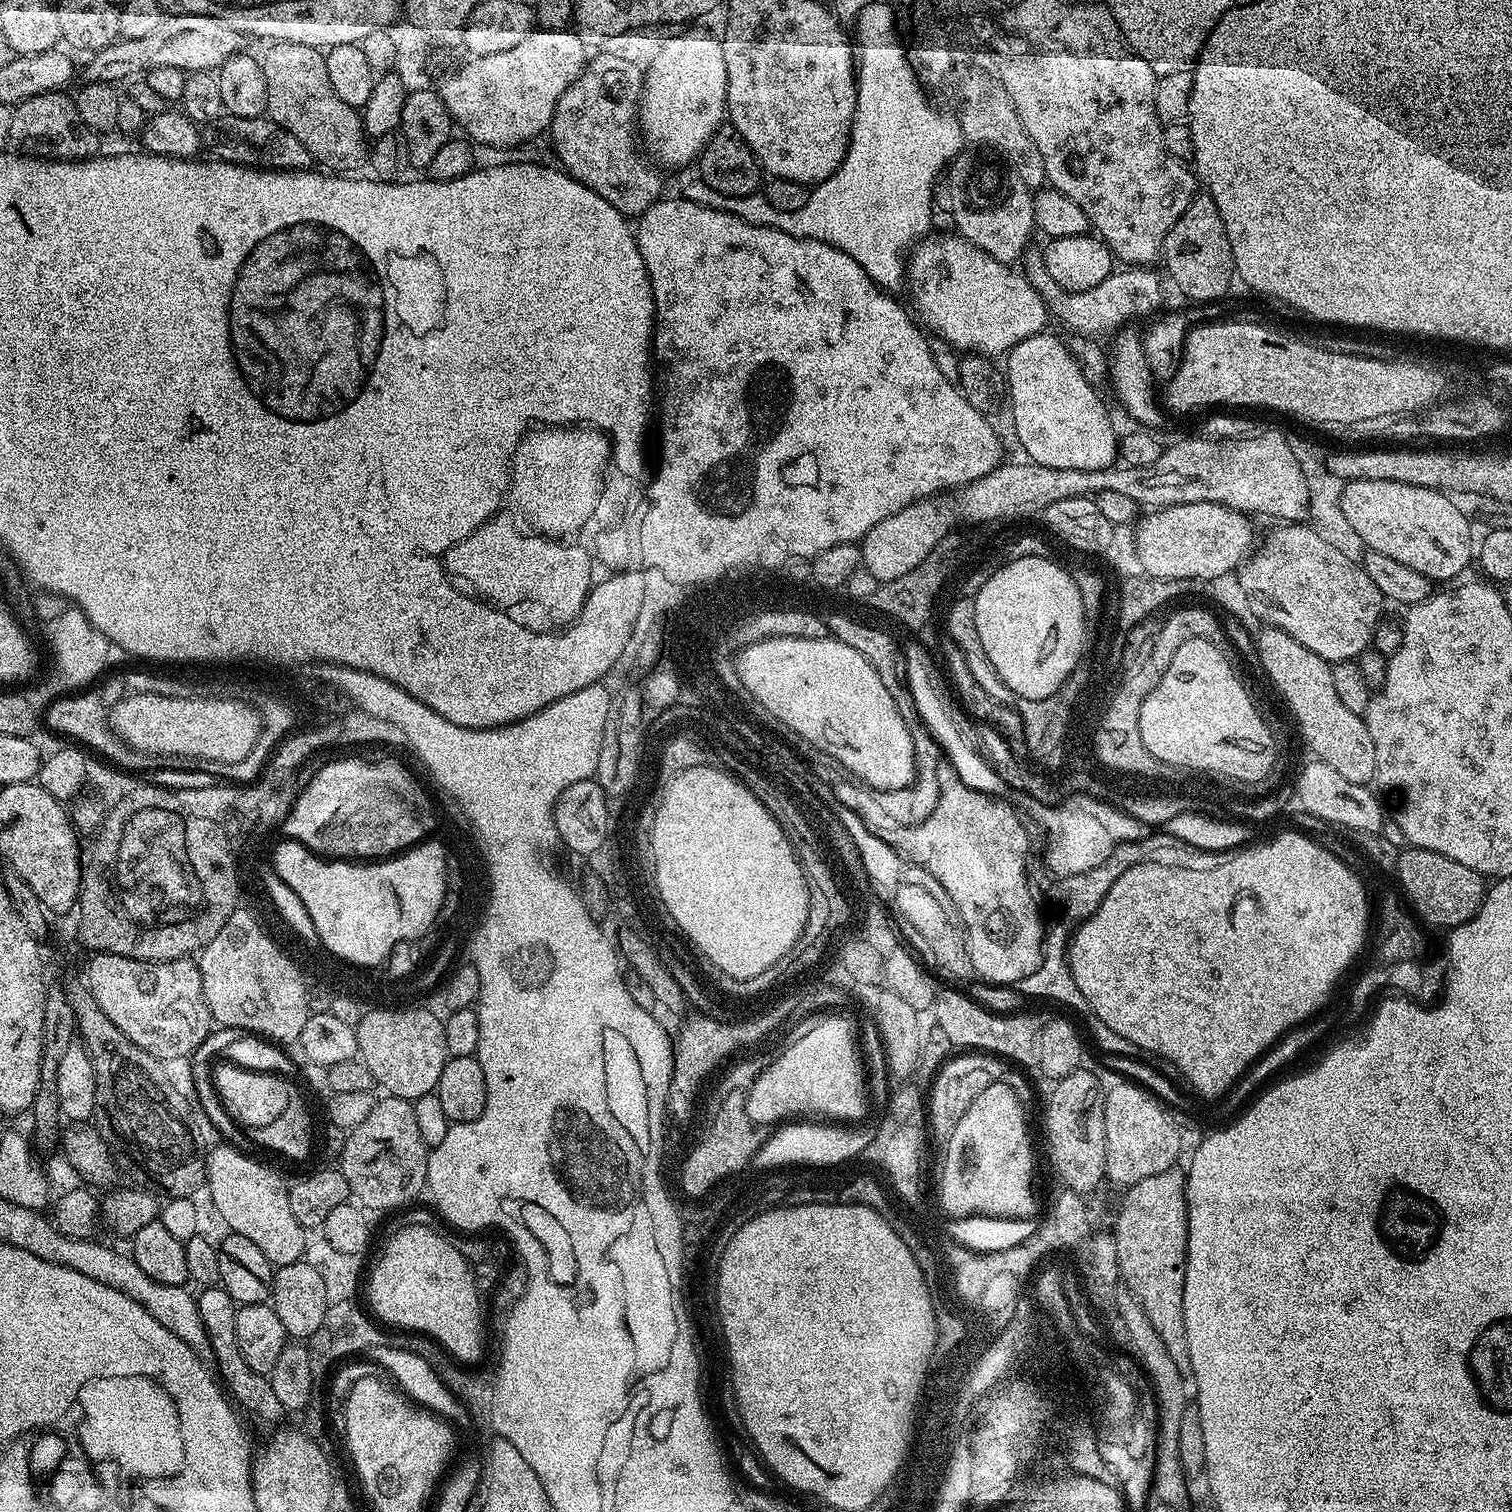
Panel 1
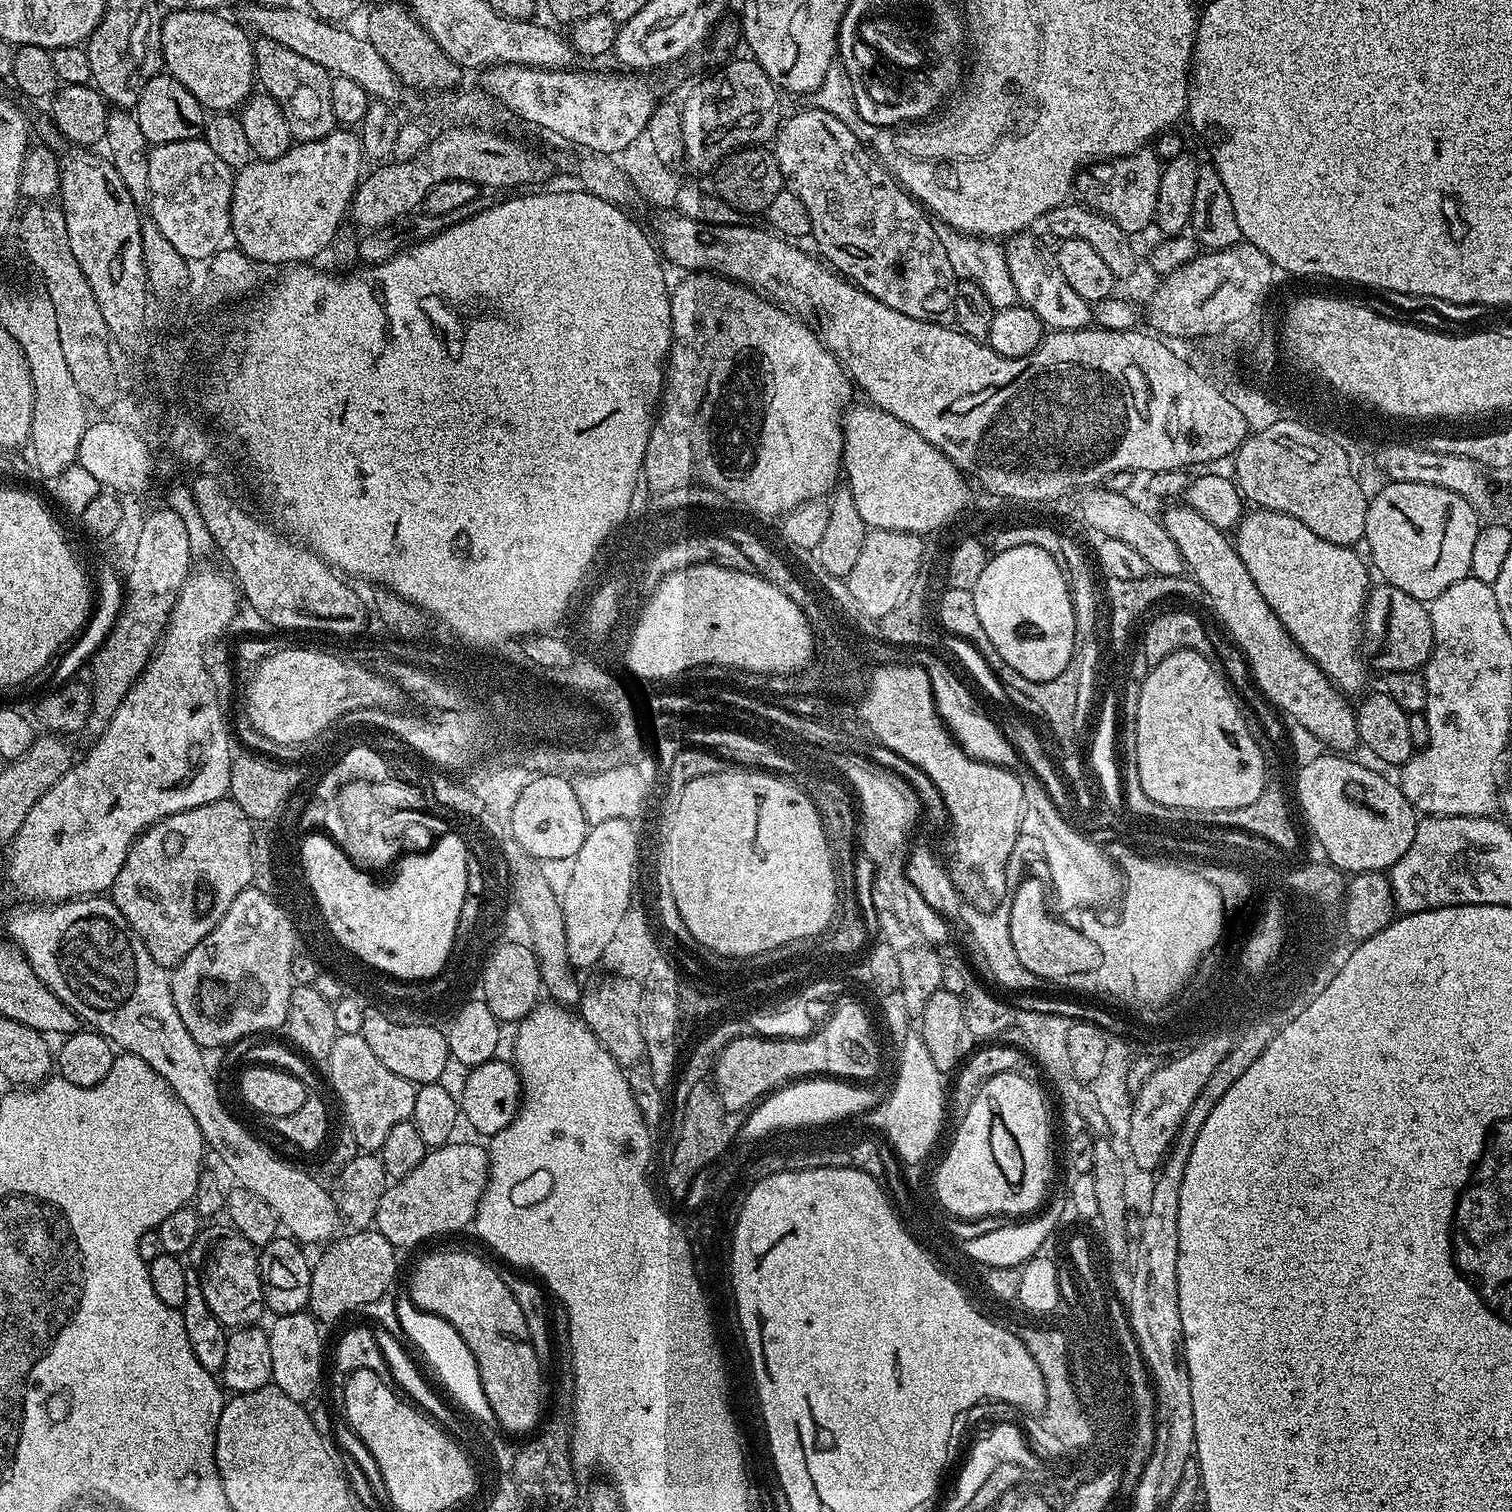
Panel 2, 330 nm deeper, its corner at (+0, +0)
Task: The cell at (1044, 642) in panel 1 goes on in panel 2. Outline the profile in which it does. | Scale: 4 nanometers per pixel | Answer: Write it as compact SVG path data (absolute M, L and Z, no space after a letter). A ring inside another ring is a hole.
M1036 545L998 553L973 588L974 606L998 654L1013 670L1034 682L1058 678L1072 661L1075 614L1067 578L1058 562Z

